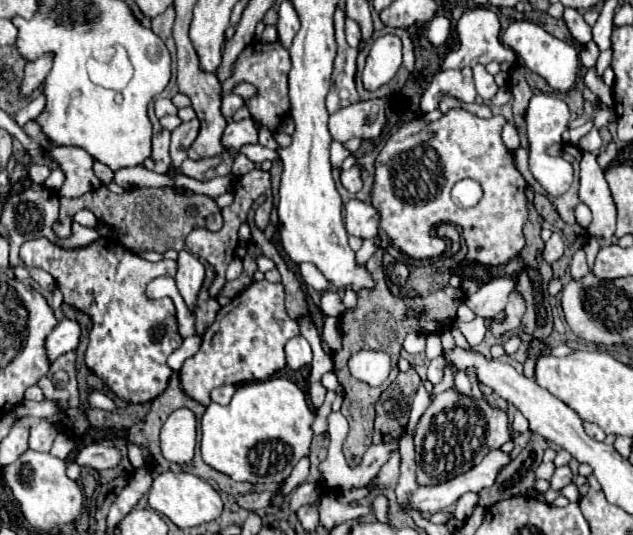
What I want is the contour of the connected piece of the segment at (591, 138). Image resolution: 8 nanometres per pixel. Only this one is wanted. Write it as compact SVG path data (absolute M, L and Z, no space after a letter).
M591 129L585 137L581 137L579 141L579 149L581 151L597 151L601 147L601 137L597 133L597 129Z

